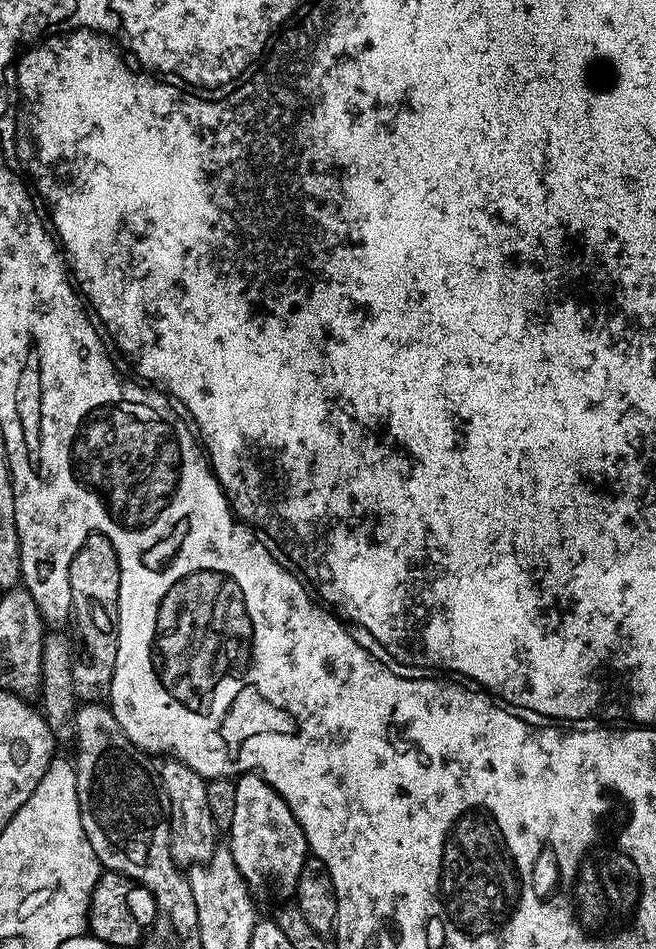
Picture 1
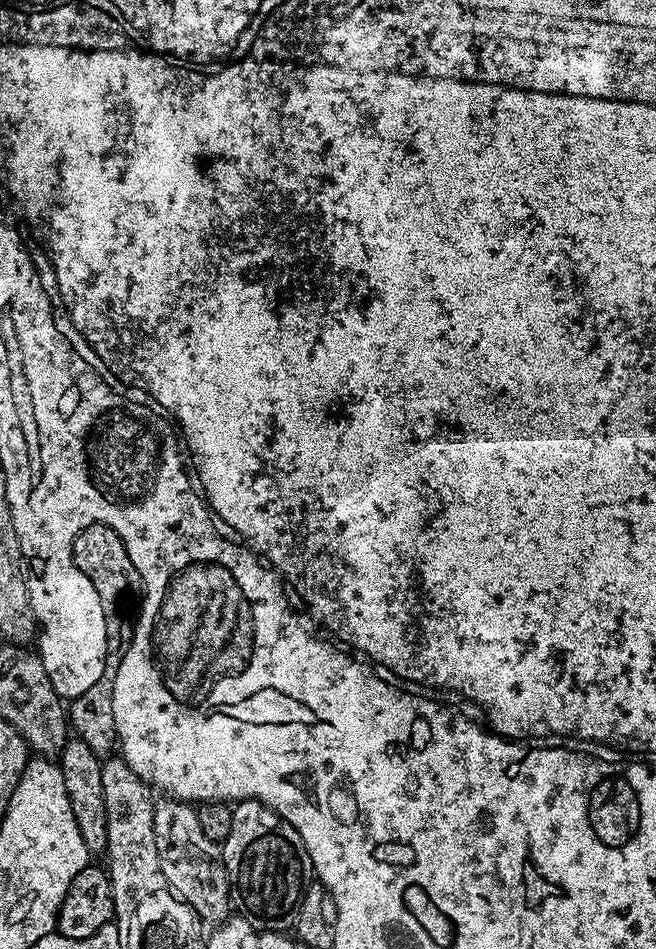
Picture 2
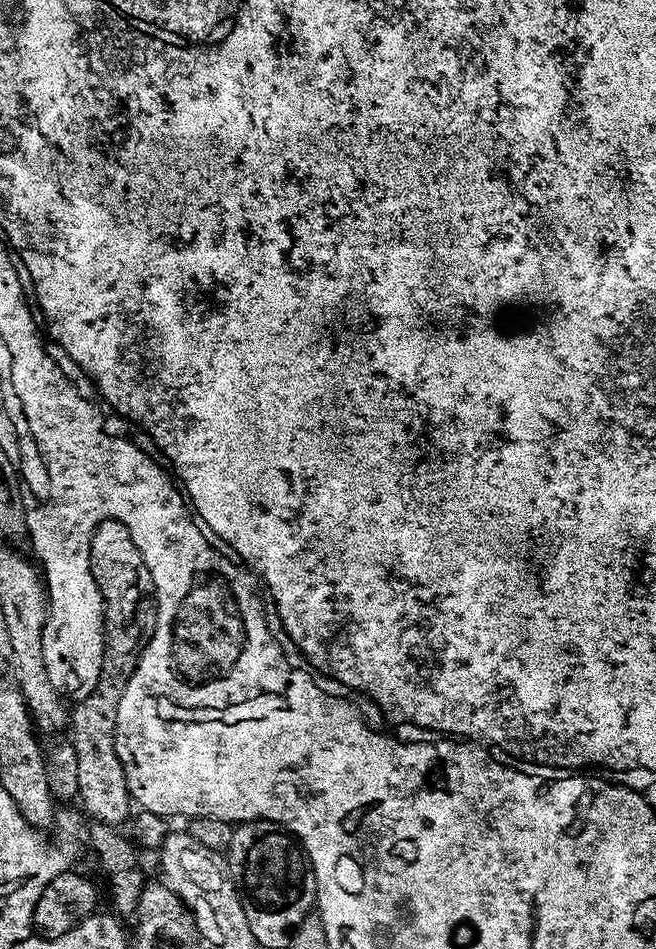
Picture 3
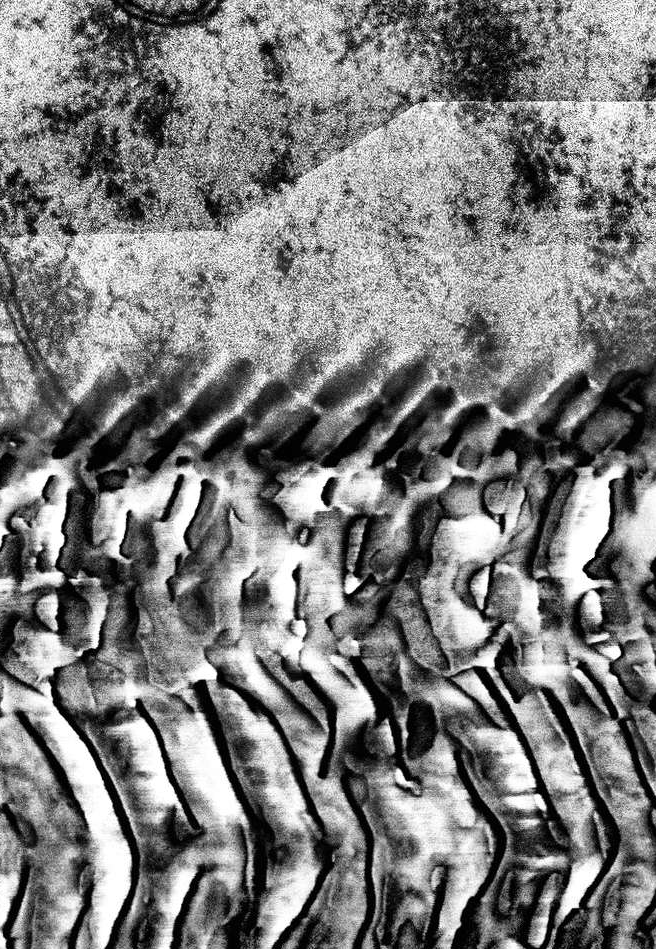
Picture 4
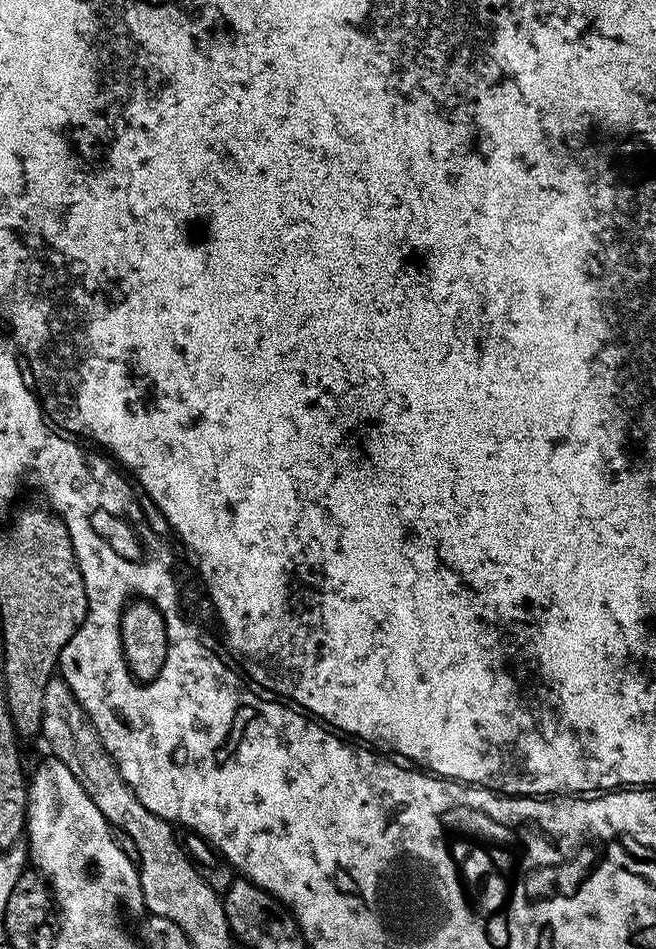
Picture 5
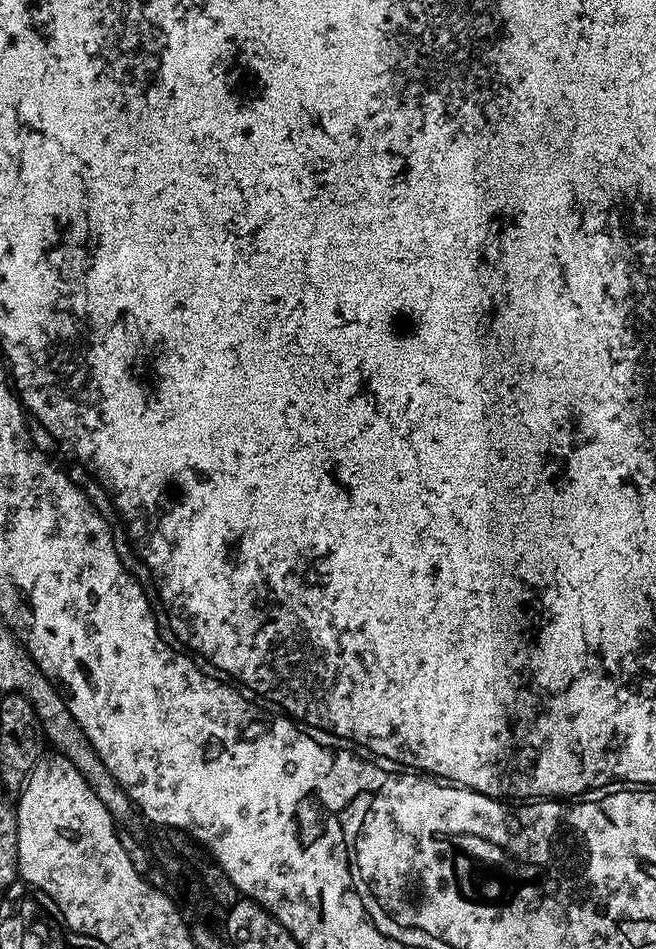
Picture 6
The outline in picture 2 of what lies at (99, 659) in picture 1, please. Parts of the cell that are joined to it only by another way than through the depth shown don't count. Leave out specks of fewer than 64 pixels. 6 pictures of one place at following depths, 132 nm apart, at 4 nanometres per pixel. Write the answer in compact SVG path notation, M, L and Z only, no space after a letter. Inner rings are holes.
M107 522L86 526L86 530L82 530L78 538L74 538L72 553L78 570L82 570L82 574L86 574L90 582L94 582L94 590L98 590L98 598L102 598L102 610L106 614L108 645L106 646L106 668L102 670L102 678L98 678L98 682L94 682L94 686L90 686L86 694L71 701L67 709L67 718L70 721L71 731L79 740L86 742L86 746L90 746L90 750L96 756L104 758L111 753L108 751L111 748L113 751L118 744L114 726L114 678L118 678L118 666L128 648L128 641L132 639L134 605L137 603L142 585L138 570L134 562L130 562L130 554L122 538Z

